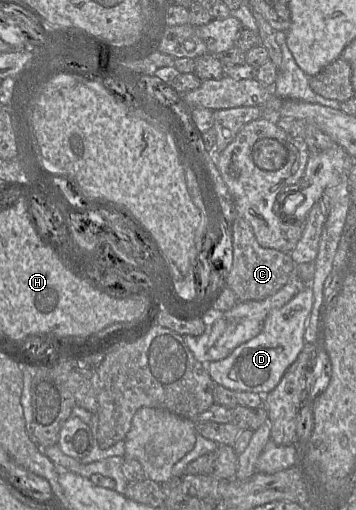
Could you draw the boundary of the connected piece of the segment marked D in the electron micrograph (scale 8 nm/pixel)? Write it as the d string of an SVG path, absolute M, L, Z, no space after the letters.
M307 284L285 305L268 314L263 329L256 337L236 347L226 358L212 361L207 365L208 373L215 384L234 392L255 392L266 395L272 391L305 345L306 322L312 306L313 289L311 284Z

